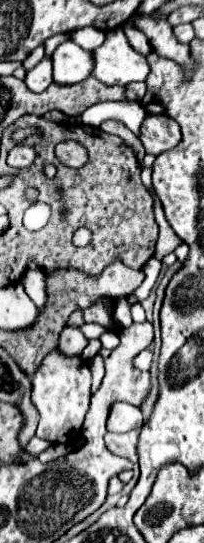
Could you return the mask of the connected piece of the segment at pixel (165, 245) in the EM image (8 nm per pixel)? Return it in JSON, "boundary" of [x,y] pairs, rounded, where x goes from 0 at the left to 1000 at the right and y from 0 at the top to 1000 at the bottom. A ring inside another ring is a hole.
{"boundary":[[[775,370],[755,374],[755,392],[765,392],[765,411],[784,414],[784,436],[775,436],[775,448],[765,448],[765,470],[775,470],[775,477],[794,481],[804,470],[843,466],[892,444],[873,440],[873,433],[853,433],[833,411],[824,411],[814,400],[804,400],[794,378],[784,378]]]}

